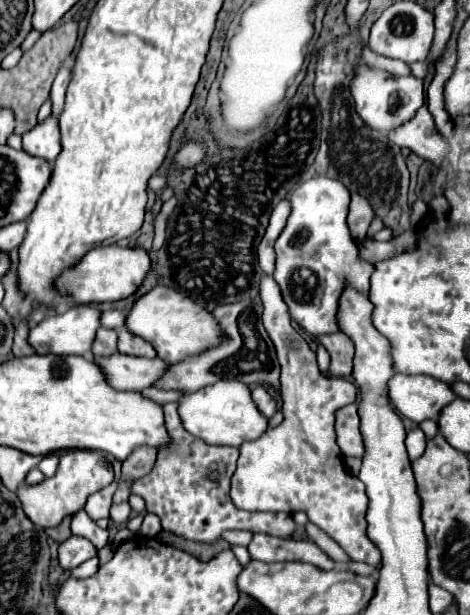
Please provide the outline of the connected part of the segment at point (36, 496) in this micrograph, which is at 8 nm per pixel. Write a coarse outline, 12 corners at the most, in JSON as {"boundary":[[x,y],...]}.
{"boundary":[[70,450],[58,470],[16,494],[36,526],[58,526],[114,480],[96,450]]}

